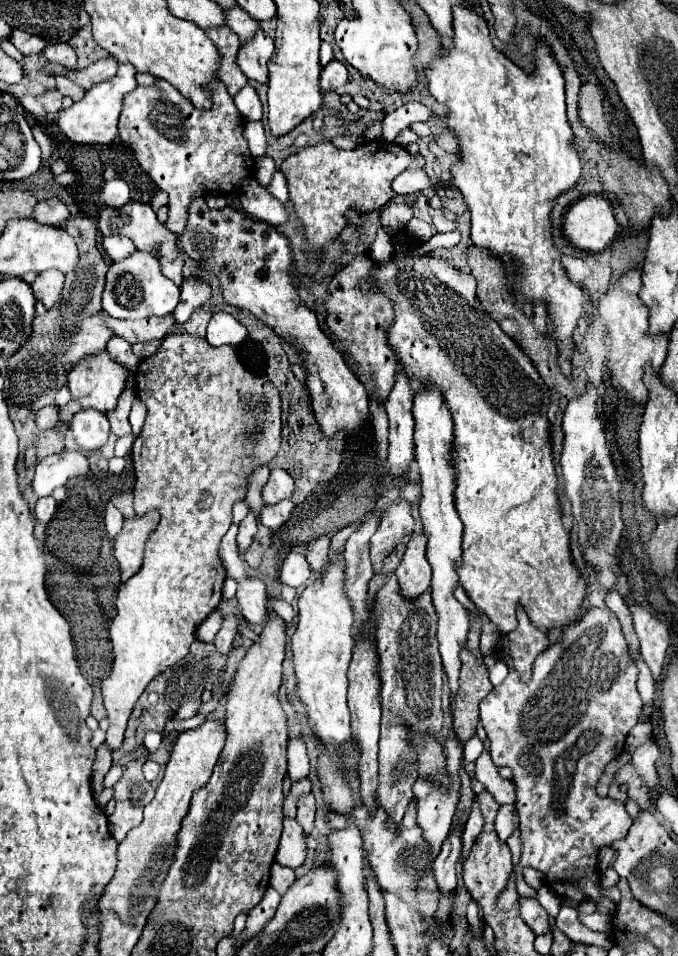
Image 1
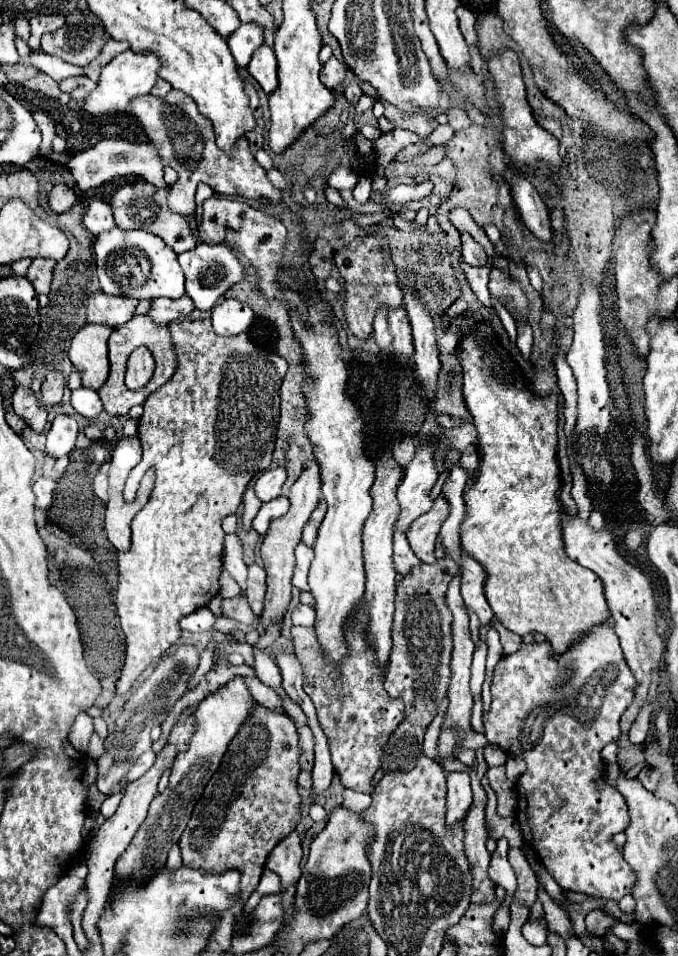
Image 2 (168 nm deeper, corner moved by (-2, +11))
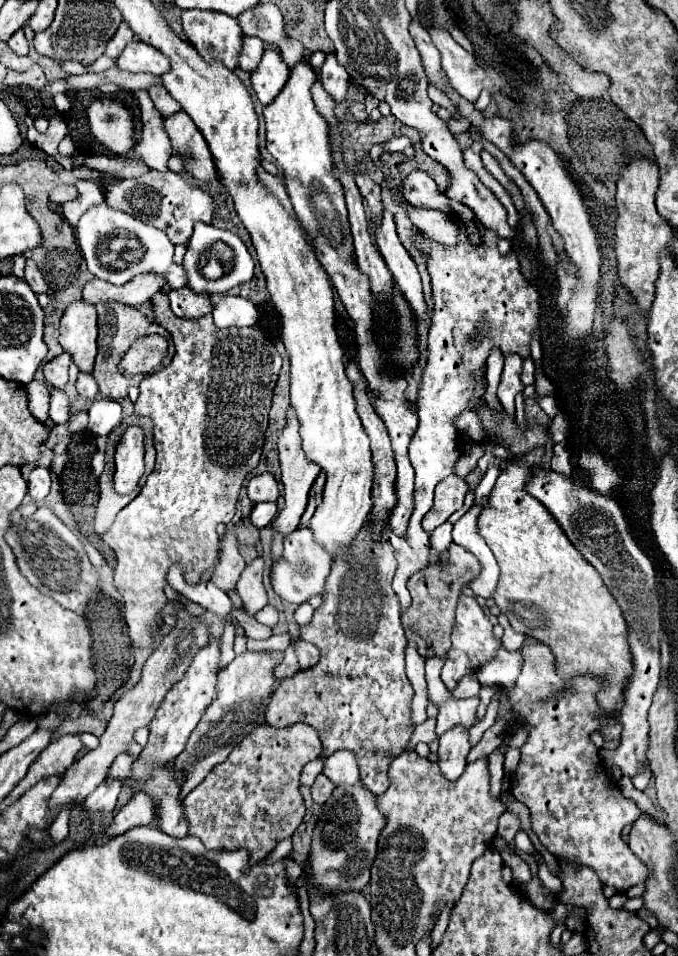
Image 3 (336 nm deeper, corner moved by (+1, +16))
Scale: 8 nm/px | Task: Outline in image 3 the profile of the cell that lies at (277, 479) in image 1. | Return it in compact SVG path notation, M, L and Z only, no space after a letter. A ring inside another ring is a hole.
M264 472L264 474L258 474L254 478L250 478L248 482L248 498L258 504L258 502L276 502L280 496L280 490L278 490L278 482L274 480L272 474Z

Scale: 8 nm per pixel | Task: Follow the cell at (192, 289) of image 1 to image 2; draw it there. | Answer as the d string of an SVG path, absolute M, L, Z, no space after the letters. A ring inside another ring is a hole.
M197 241L197 247L191 249L191 251L185 251L179 255L179 265L185 273L185 289L187 289L187 295L193 299L195 307L201 309L201 311L207 311L211 309L221 297L223 293L235 285L237 281L243 279L243 265L239 263L239 259L235 257L235 253L227 247L227 245L209 245L209 243L203 243L203 241ZM211 271L217 271L215 273L215 279L211 281L209 279L209 273Z

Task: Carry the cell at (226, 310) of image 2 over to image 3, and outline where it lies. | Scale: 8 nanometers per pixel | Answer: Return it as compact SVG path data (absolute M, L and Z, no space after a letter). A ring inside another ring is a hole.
M226 294L216 306L214 306L214 324L218 328L228 326L254 326L258 320L256 304L242 296Z

